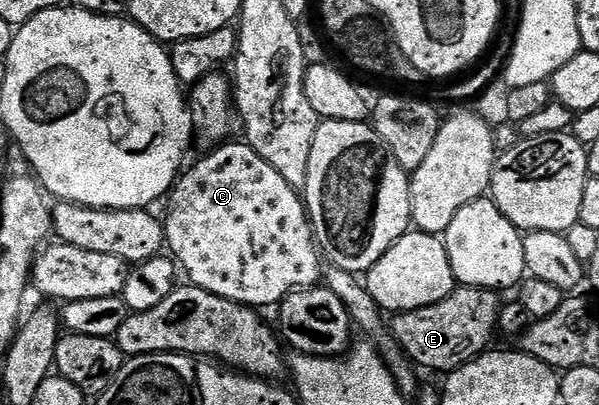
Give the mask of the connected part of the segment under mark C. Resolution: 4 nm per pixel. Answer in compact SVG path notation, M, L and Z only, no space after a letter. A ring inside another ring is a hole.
M225 142L214 147L217 149L210 156L203 157L190 172L189 169L182 171L177 183L173 185L167 196L169 209L166 210L165 216L163 215L165 242L172 259L179 265L180 271L184 275L185 272L189 275L188 283L192 287L202 288L219 298L227 298L236 304L246 304L248 308L265 310L268 304L280 305L282 300L286 300L298 288L311 288L320 285L323 280L323 256L317 247L313 226L309 222L309 213L305 210L302 193L298 189L287 186L287 182L279 174L279 170L275 170L275 166L271 166L271 162L263 162L263 158L259 158L259 154L255 154L255 150L250 148L248 144L244 142L229 143Z

